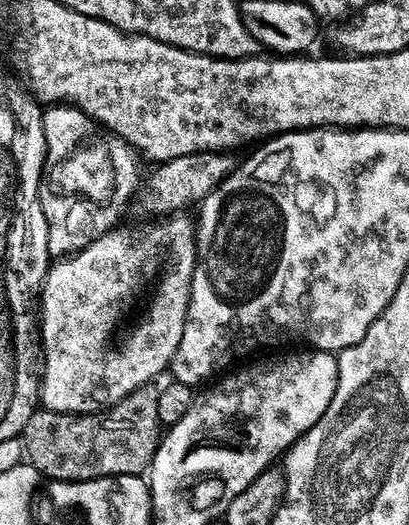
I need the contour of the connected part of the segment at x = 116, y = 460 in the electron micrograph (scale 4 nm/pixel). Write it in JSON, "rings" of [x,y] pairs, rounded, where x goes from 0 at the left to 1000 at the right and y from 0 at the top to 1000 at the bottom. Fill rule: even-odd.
{"rings":[[[377,730],[347,733],[247,792],[86,783],[59,819],[59,863],[71,884],[86,886],[95,903],[122,916],[205,916],[222,909],[345,903],[364,888],[391,838],[381,783],[386,743],[389,735]]]}

